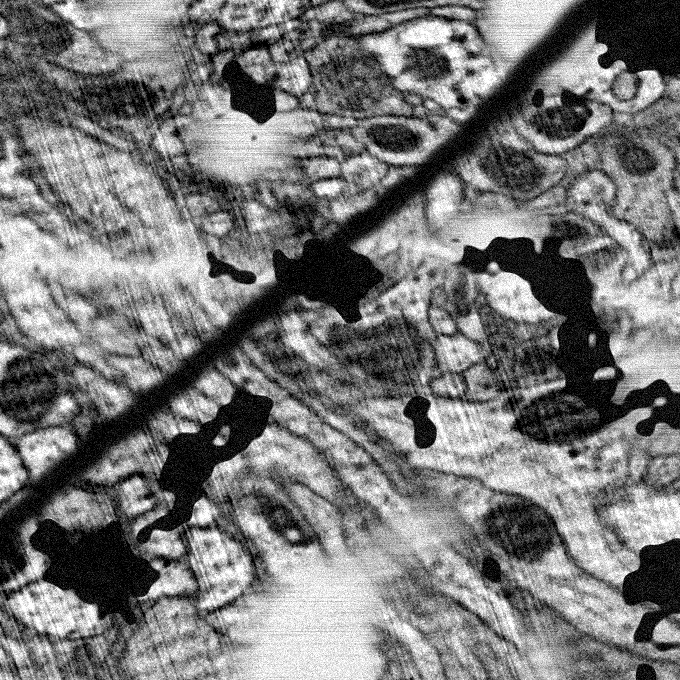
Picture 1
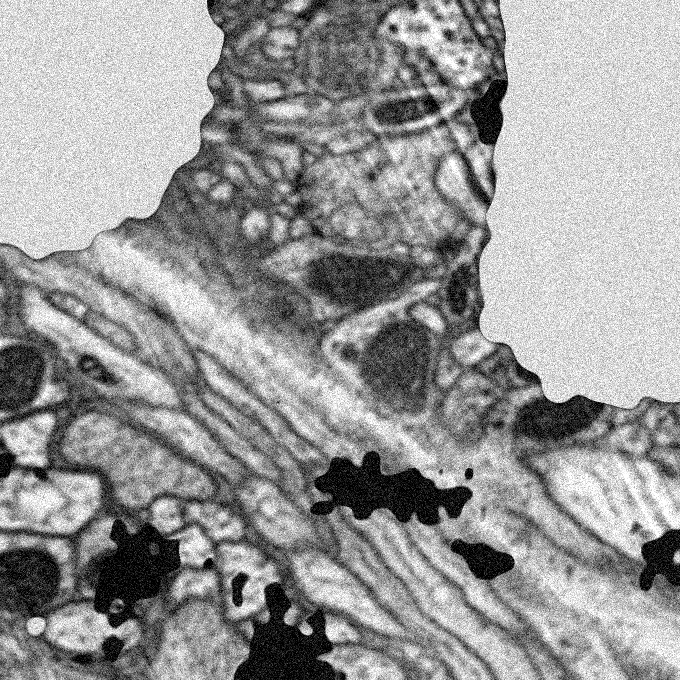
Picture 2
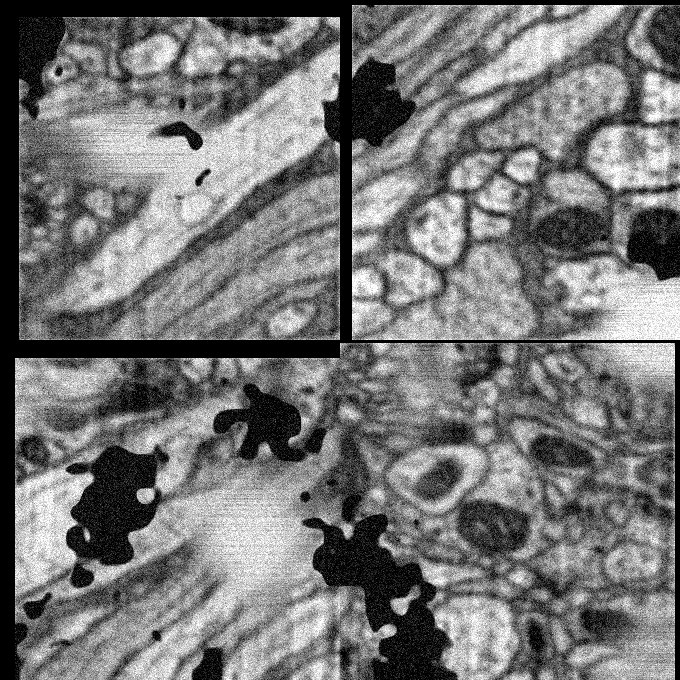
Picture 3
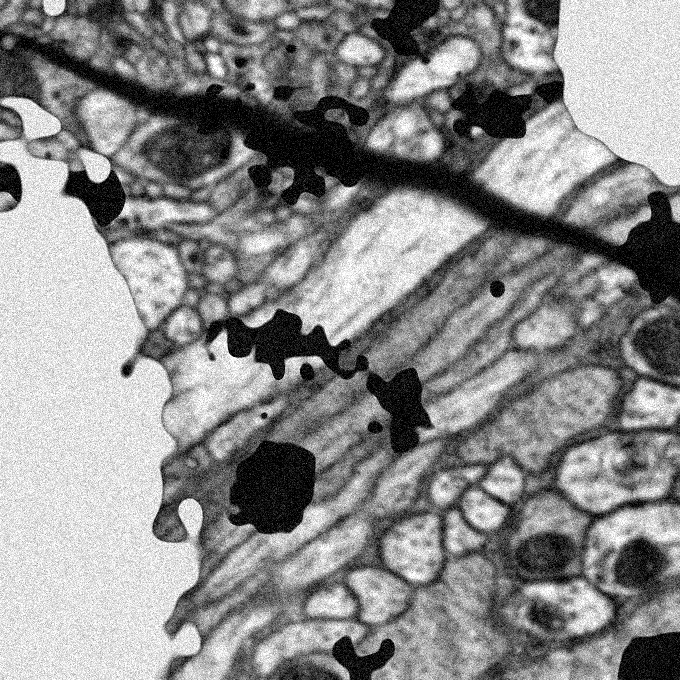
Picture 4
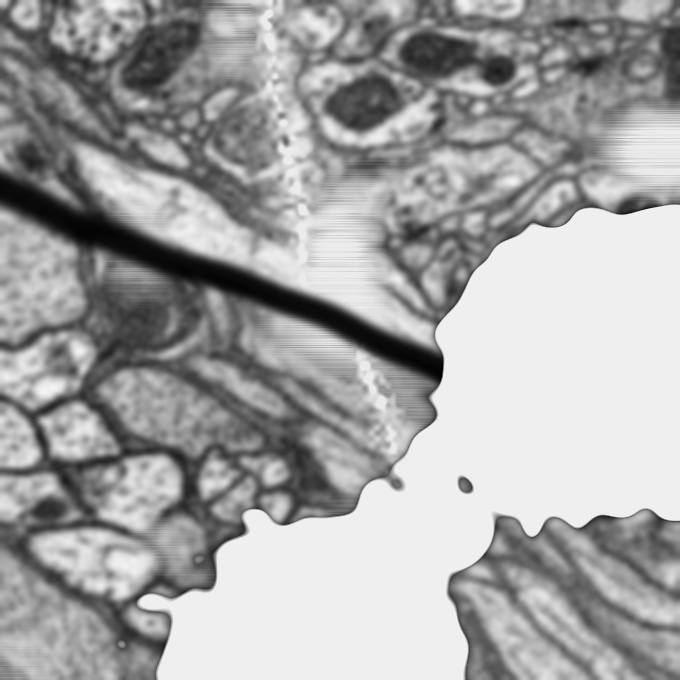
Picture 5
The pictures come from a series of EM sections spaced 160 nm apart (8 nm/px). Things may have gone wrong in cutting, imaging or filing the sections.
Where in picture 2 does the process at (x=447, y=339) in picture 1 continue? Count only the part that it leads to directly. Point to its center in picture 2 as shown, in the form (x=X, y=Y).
(x=477, y=345)

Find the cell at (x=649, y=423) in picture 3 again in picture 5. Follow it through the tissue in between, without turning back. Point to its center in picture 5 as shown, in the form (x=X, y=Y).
(x=371, y=18)

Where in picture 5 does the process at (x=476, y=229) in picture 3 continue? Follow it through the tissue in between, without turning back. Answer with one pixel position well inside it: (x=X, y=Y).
(x=274, y=508)

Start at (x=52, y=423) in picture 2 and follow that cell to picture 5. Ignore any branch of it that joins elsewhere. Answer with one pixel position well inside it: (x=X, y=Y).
(x=72, y=432)

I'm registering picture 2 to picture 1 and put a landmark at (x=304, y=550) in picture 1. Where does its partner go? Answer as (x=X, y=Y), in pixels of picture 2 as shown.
(x=314, y=569)

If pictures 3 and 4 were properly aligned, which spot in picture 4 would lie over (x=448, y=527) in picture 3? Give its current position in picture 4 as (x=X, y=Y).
(x=123, y=162)

